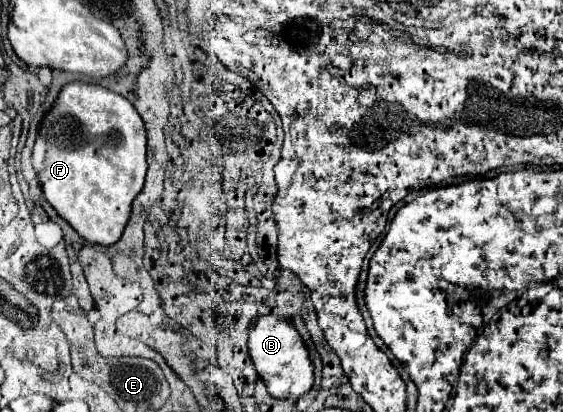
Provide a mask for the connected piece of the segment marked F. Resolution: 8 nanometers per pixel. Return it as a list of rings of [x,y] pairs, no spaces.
[[[66,84],[42,120],[32,166],[48,204],[88,242],[112,246],[130,218],[130,204],[144,186],[146,130],[136,108],[98,84]]]

